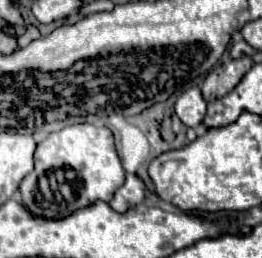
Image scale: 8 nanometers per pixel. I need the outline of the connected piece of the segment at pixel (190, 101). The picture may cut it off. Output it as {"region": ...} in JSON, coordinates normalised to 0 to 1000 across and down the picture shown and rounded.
{"region":[[[725,337],[672,391],[672,446],[710,492],[756,492],[786,446],[786,391],[756,337]]]}

